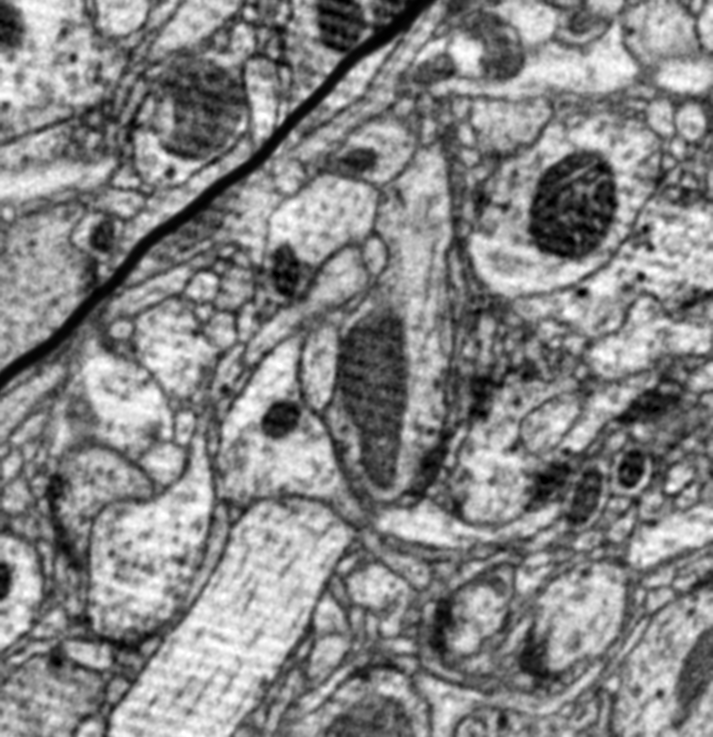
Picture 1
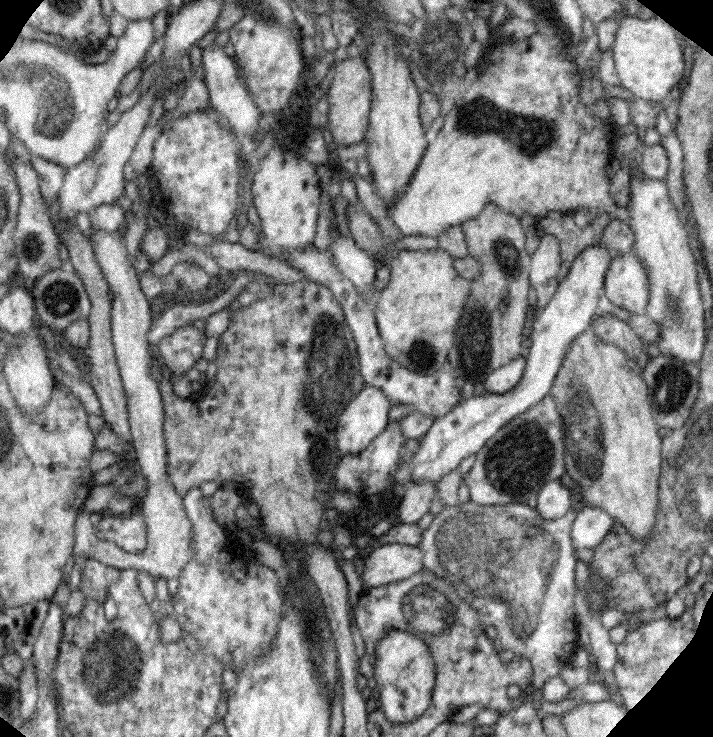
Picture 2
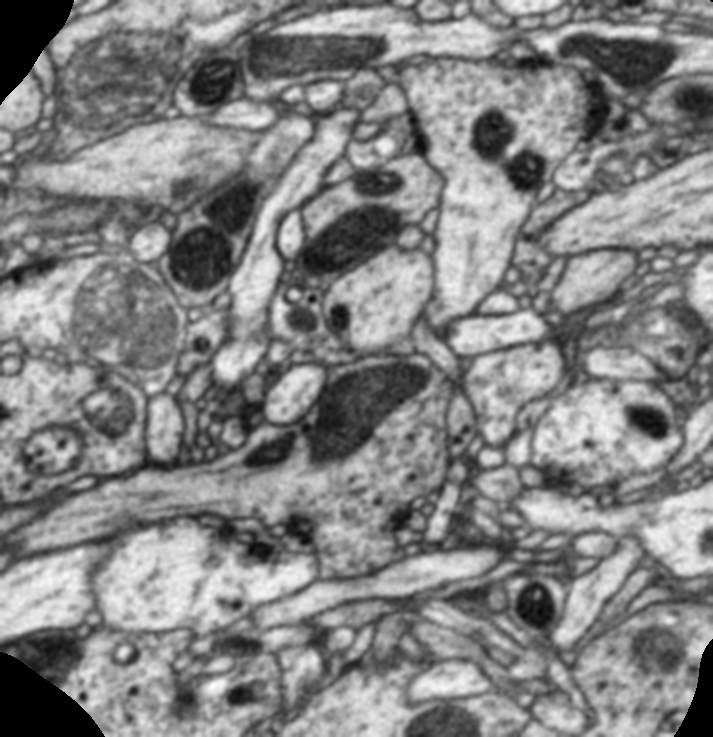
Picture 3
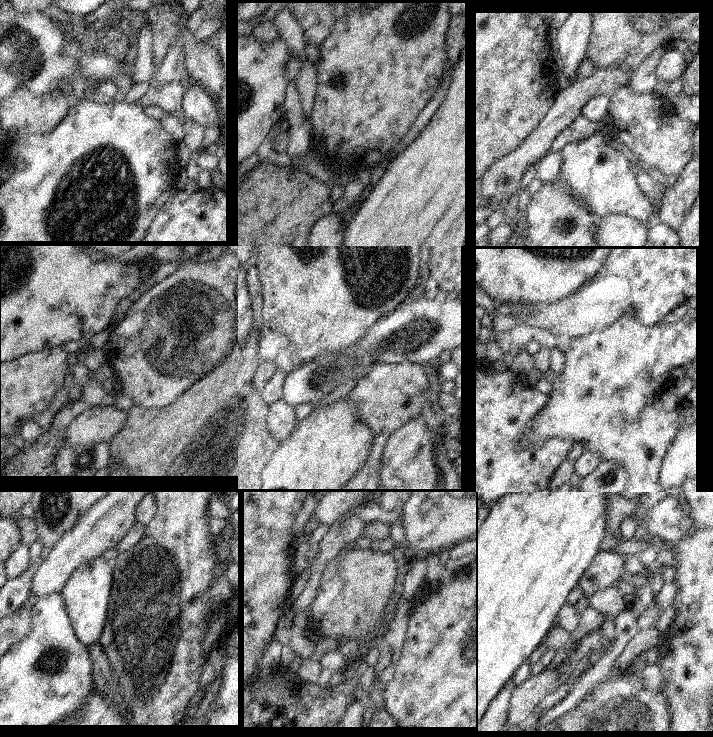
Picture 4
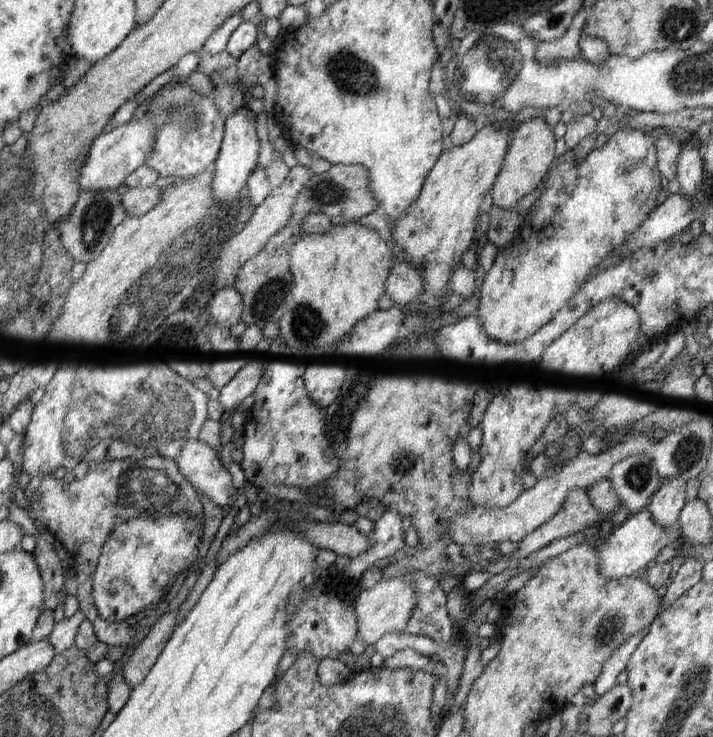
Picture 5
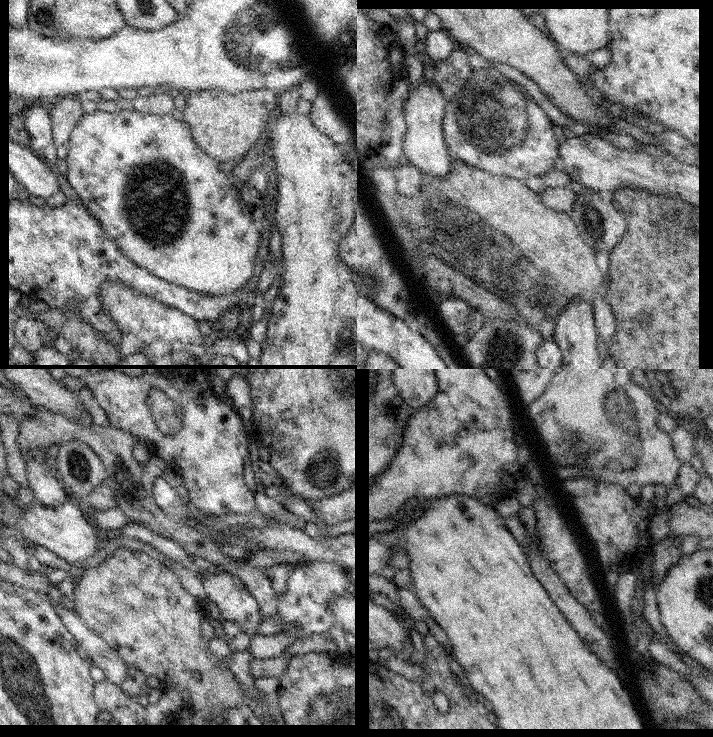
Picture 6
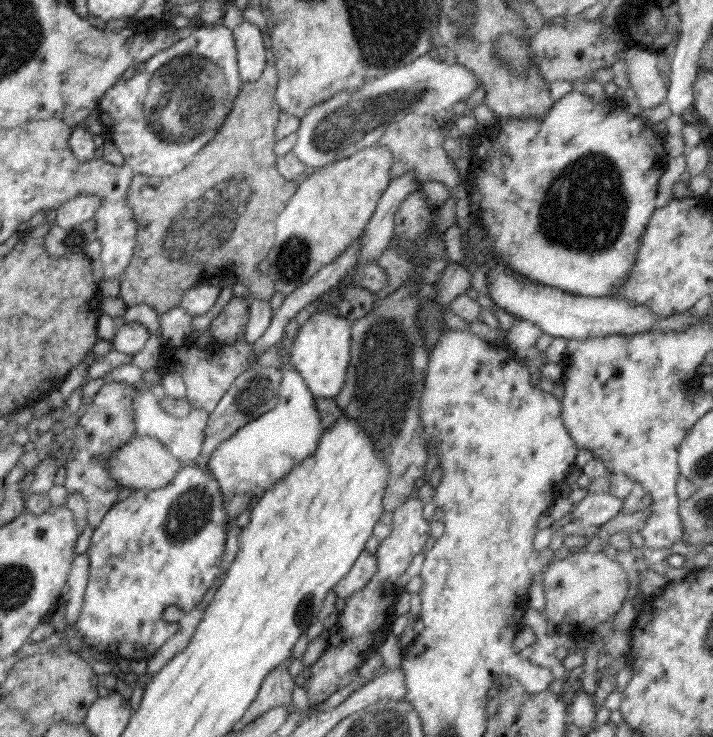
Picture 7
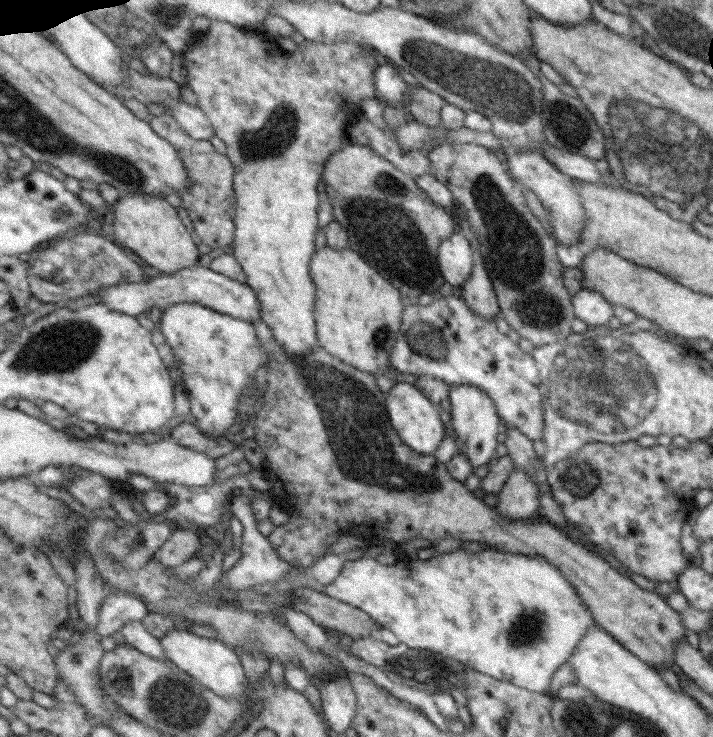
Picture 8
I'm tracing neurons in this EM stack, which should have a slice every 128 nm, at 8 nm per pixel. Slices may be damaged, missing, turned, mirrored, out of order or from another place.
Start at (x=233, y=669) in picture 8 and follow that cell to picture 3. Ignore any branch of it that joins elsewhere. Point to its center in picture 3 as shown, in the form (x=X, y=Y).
(x=449, y=680)

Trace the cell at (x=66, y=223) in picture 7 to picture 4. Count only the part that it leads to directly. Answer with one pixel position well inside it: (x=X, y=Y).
(x=98, y=425)

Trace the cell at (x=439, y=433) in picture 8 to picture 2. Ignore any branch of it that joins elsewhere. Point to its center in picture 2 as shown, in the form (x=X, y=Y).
(x=365, y=416)

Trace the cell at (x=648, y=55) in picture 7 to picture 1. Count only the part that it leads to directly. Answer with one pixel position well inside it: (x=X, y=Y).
(x=660, y=113)

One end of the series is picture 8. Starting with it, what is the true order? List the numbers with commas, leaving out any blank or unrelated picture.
8, 3, 2, 5, 6, 1, 4, 7

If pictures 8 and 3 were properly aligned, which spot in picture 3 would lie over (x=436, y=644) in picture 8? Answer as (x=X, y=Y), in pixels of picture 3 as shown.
(x=209, y=614)

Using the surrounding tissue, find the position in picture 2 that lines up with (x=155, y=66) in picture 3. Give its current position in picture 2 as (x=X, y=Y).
(x=712, y=431)

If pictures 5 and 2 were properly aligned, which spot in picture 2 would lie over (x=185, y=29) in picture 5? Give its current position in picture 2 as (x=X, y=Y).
(x=705, y=194)

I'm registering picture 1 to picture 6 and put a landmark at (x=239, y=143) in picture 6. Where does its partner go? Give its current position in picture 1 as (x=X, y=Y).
(x=498, y=150)

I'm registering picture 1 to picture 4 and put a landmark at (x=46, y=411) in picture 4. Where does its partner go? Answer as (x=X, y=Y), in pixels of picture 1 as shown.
(x=56, y=191)

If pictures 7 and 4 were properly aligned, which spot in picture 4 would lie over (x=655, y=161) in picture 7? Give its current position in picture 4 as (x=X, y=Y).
(x=168, y=156)

